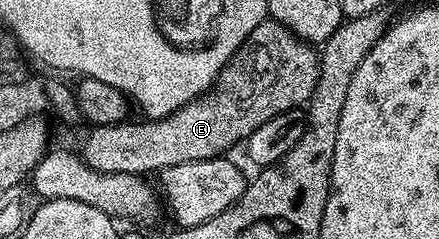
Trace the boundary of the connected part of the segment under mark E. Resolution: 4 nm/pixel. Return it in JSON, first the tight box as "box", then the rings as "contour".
{"box":[80,20,319,175],"contour":[[[264,20],[234,52],[207,93],[189,101],[170,117],[138,119],[135,125],[119,123],[87,128],[80,156],[96,171],[147,175],[180,163],[229,154],[233,145],[241,146],[268,119],[276,119],[276,115],[289,109],[302,109],[312,91],[316,91],[319,75],[319,50],[279,21]]]}

